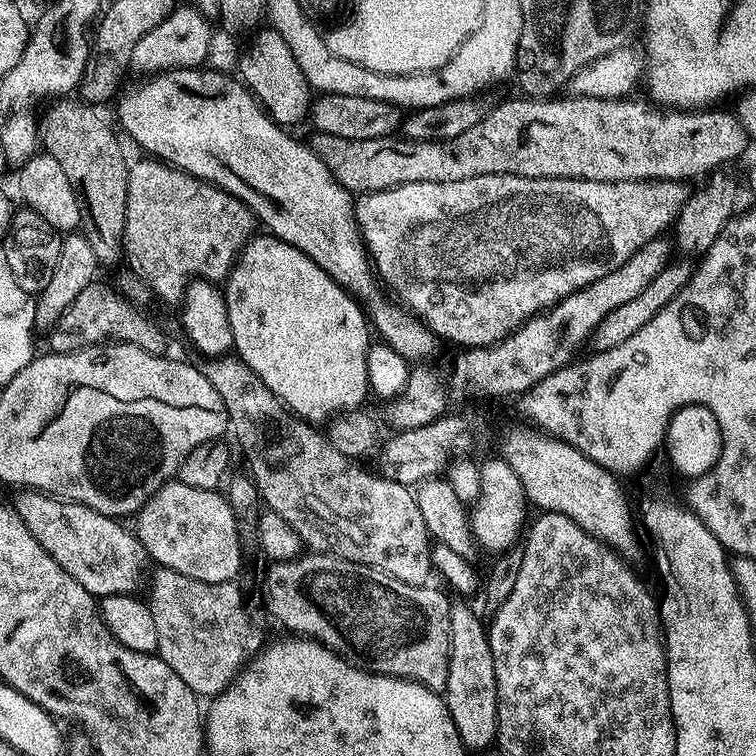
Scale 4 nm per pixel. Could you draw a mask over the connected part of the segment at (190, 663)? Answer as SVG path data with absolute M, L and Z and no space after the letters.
M160 568L156 576L156 593L150 599L150 607L154 614L154 626L158 633L156 652L194 690L201 698L215 698L235 683L241 671L248 667L265 647L264 632L252 621L248 608L244 605L244 596L240 593L239 583L198 582L194 578L186 578L169 568Z

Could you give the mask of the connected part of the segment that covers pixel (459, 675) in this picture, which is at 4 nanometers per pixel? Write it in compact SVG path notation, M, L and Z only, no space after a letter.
M453 603L450 607L450 670L448 671L448 677L446 678L446 686L442 693L447 706L450 718L454 722L454 726L458 730L458 738L462 738L465 748L469 753L476 754L483 748L488 748L497 743L496 739L496 727L498 726L498 682L496 681L496 675L494 674L494 654L490 654L490 642L488 641L488 630L485 621L480 621L480 616L472 608L467 608L464 604Z

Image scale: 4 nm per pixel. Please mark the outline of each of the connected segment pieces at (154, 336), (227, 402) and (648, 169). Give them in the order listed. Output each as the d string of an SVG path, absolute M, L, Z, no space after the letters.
M94 282L70 302L70 306L51 325L48 344L53 353L77 352L79 348L103 346L109 342L138 346L155 356L163 356L169 351L168 340L162 329L147 320L142 313L131 308L120 296L115 296L106 285Z
M235 354L208 358L203 361L204 377L218 390L224 408L228 412L228 428L236 435L240 448L248 452L248 464L252 481L258 486L258 494L263 507L276 512L298 534L301 545L308 544L313 553L337 556L339 560L348 560L352 564L364 564L388 576L398 578L398 582L410 586L425 586L428 576L433 575L430 537L426 522L422 522L422 510L418 510L413 489L407 484L400 484L387 475L375 476L367 472L363 463L351 456L342 454L334 447L331 439L320 432L315 432L307 420L293 416L283 402L272 393Z
M564 94L559 98L519 98L520 100L504 100L497 108L488 108L480 121L470 130L458 134L458 138L450 138L446 142L418 142L403 138L370 138L369 140L347 140L346 138L334 138L333 136L317 135L314 147L317 154L326 162L330 174L346 191L353 194L366 192L381 192L387 188L393 188L399 184L410 182L462 182L462 178L478 178L482 174L510 174L511 176L525 176L526 178L574 178L575 180L643 180L645 182L657 182L656 180L692 180L703 178L710 172L723 169L731 160L742 155L750 147L750 141L746 130L740 124L740 120L733 111L712 112L716 110L673 110L668 106L657 106L655 103L643 104L637 98L625 98L623 100L603 100L602 98L586 98L585 96L573 96Z

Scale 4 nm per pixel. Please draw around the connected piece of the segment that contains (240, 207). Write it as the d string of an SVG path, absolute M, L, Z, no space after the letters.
M140 158L140 160L131 165L128 169L128 189L126 190L126 226L124 227L124 238L122 241L122 256L128 259L128 264L152 287L152 292L160 300L165 300L168 304L179 305L183 301L185 292L188 291L189 285L193 281L205 282L224 282L227 281L228 275L232 272L232 267L236 265L241 252L249 240L252 239L258 228L258 221L252 215L251 210L244 205L238 198L231 196L229 192L216 188L213 184L207 184L205 180L200 180L197 176L191 176L188 172L183 172L173 168L171 164L164 163L163 160L155 158Z

